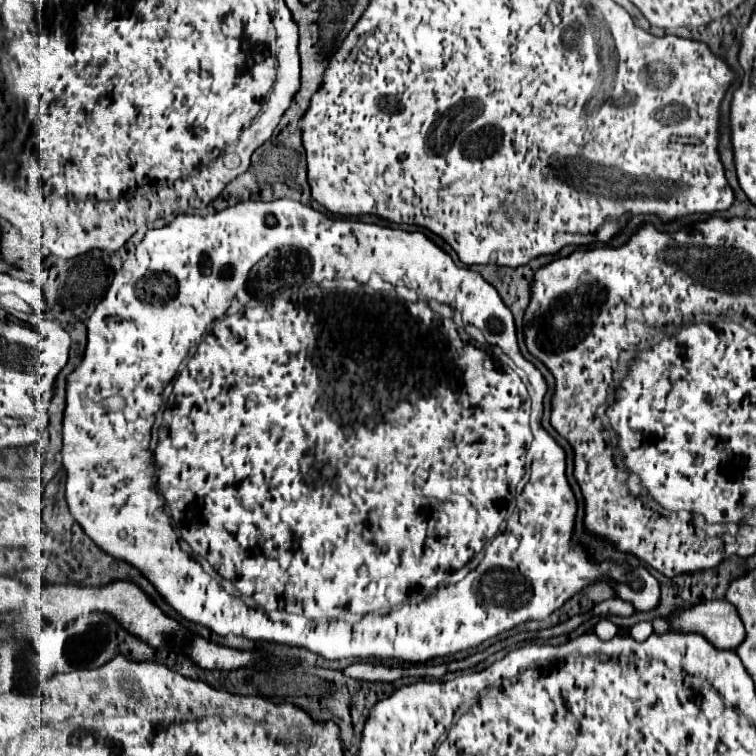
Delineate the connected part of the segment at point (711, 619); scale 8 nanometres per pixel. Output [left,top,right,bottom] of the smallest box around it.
[670,601,746,649]

